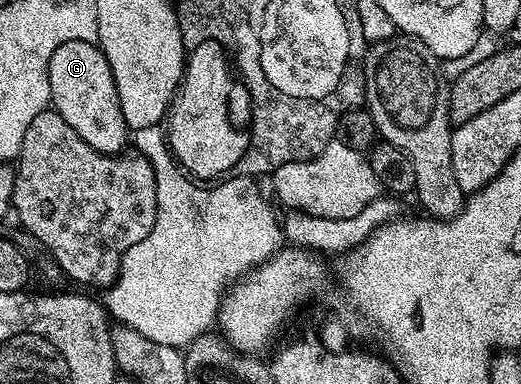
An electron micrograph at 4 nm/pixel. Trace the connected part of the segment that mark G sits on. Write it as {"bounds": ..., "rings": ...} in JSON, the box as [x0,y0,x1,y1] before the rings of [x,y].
{"bounds":[49,41,130,155],"rings":[[[59,41],[49,58],[49,90],[53,109],[80,134],[85,144],[106,155],[119,155],[125,149],[130,129],[120,108],[115,76],[97,43]]]}

